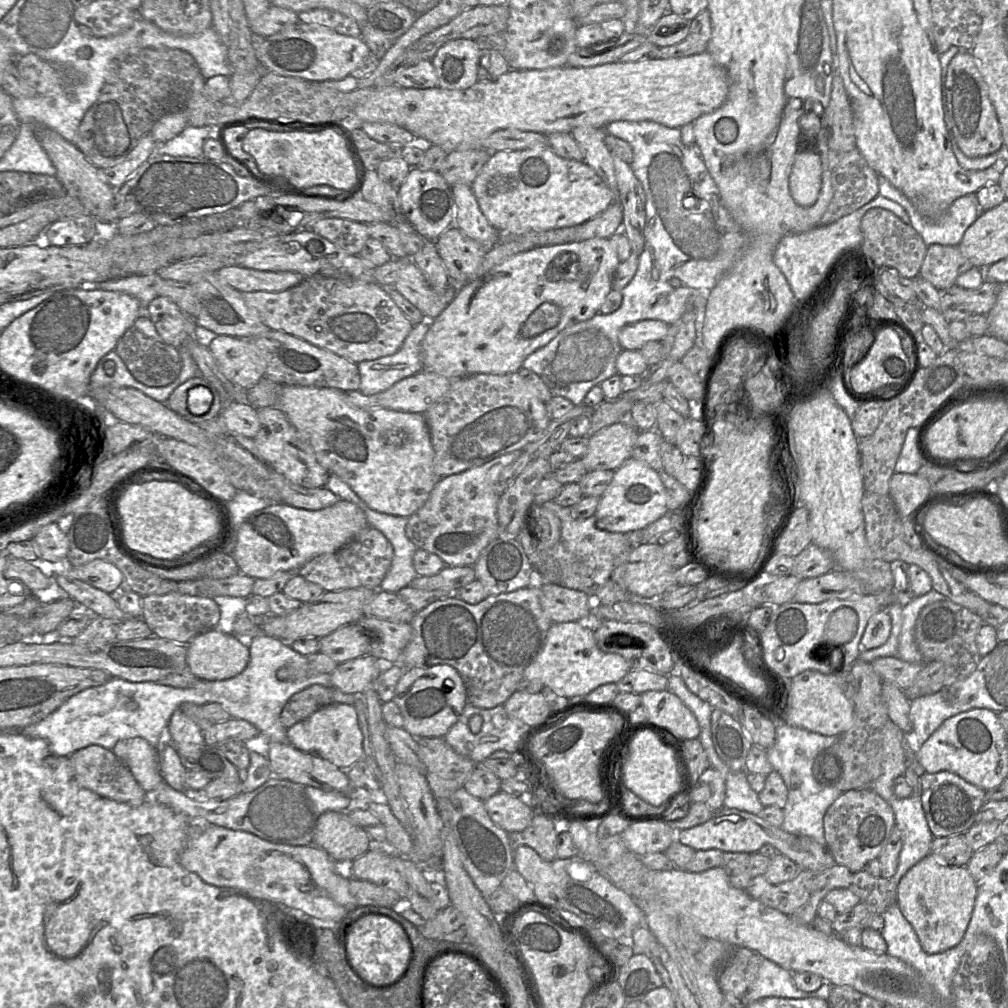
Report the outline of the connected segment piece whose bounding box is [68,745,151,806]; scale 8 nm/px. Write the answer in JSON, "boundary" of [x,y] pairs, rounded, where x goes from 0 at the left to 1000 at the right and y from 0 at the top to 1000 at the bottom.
{"boundary":[[[89,739],[73,746],[67,753],[77,779],[100,791],[131,800],[139,800],[150,792],[136,776],[126,759],[106,742],[99,739]]]}

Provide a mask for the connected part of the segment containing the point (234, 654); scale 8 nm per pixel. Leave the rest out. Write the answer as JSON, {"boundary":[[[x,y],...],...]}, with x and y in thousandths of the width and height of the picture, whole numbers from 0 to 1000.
{"boundary":[[[218,623],[200,627],[186,639],[186,662],[200,675],[230,673],[244,663],[247,654],[246,638]]]}

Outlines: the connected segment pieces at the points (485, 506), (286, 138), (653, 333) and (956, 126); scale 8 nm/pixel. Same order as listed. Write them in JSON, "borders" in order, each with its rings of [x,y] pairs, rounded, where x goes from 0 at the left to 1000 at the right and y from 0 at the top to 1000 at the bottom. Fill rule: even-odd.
{"borders":[[[[519,446],[500,450],[454,470],[438,474],[423,499],[405,513],[403,531],[415,544],[434,551],[442,562],[469,562],[477,548],[494,534],[492,479],[498,467]]],[[[267,124],[251,126],[241,141],[241,149],[253,160],[257,172],[280,174],[290,184],[306,187],[324,184],[343,188],[352,181],[352,165],[340,136],[331,128],[308,132],[302,129],[282,130]]],[[[637,317],[619,323],[613,331],[614,341],[620,347],[634,347],[644,338],[656,338],[664,322],[655,317]]],[[[953,50],[943,59],[939,67],[938,87],[939,104],[945,119],[945,137],[954,152],[960,157],[990,152],[995,147],[992,124],[981,98],[979,84],[962,51]]]]}

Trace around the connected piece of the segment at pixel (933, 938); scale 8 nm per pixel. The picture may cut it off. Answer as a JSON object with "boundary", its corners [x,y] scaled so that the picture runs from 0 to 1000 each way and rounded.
{"boundary":[[[924,846],[904,860],[890,880],[890,898],[907,921],[918,944],[929,946],[948,938],[955,931],[966,903],[970,876],[958,859],[936,856]]]}

